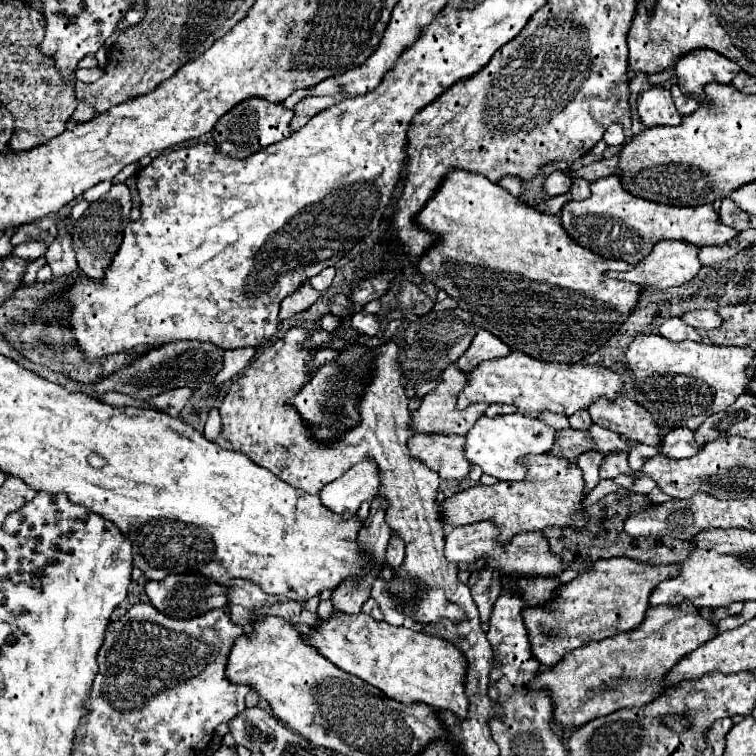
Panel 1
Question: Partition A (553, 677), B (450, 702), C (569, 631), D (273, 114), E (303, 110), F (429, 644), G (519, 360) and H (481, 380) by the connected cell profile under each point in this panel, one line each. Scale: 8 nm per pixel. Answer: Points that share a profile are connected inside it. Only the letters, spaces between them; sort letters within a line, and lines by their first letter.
A
B F
C
D
E
G H

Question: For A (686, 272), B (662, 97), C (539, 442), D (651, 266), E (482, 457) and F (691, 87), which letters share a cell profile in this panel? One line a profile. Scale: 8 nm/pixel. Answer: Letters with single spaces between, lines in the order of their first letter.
A D
B
C E
F

